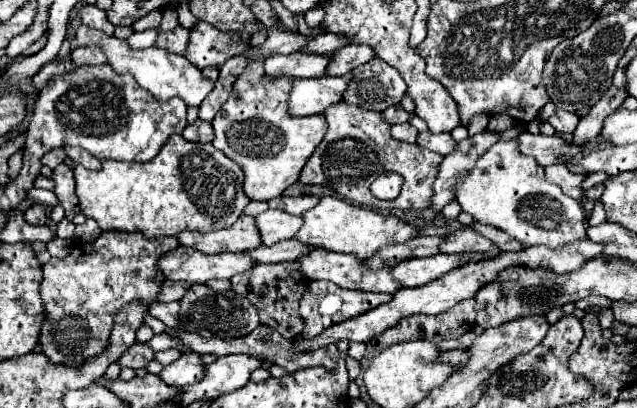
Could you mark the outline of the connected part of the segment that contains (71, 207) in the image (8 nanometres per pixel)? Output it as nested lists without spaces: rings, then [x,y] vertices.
[[[62,164],[62,166],[58,166],[58,170],[54,170],[52,180],[56,182],[54,194],[58,196],[60,204],[64,206],[66,218],[72,220],[80,212],[78,198],[76,198],[76,192],[74,192],[74,174],[72,174],[72,170],[66,164]]]

